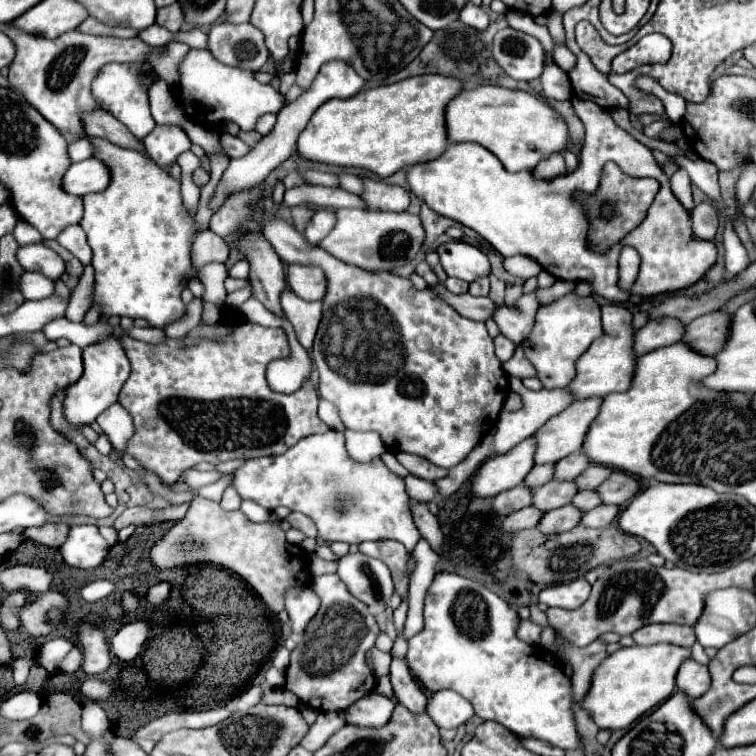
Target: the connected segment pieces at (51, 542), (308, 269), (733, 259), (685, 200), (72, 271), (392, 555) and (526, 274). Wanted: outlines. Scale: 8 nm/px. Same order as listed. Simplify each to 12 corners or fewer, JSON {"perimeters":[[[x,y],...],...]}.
{"perimeters":[[[47,523],[23,531],[27,539],[45,547],[61,547],[67,523]],[[289,265],[289,287],[323,301],[327,279],[315,265]],[[733,221],[723,227],[725,269],[735,277],[749,265],[749,257],[733,231]],[[685,169],[671,177],[671,191],[685,209],[693,209],[691,181]],[[43,241],[47,247],[55,249],[71,277],[79,279],[83,265],[57,241]],[[365,541],[359,551],[383,561],[401,599],[409,593],[409,553],[399,541]],[[525,255],[503,261],[511,275],[537,277],[541,265]]]}

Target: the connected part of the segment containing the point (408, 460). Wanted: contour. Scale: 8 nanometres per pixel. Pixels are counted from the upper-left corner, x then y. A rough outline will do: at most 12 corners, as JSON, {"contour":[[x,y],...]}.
{"contour":[[399,451],[395,457],[409,473],[427,481],[447,475],[447,469],[419,455]]}

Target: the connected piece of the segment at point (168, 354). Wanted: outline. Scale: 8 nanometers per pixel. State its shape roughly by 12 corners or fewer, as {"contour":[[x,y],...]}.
{"contour":[[229,317],[191,349],[121,337],[127,451],[167,483],[329,431],[285,331]]}

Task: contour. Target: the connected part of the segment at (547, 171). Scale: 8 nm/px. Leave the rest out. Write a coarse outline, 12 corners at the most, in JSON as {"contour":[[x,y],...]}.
{"contour":[[563,155],[541,161],[533,171],[535,179],[551,181],[565,175]]}

